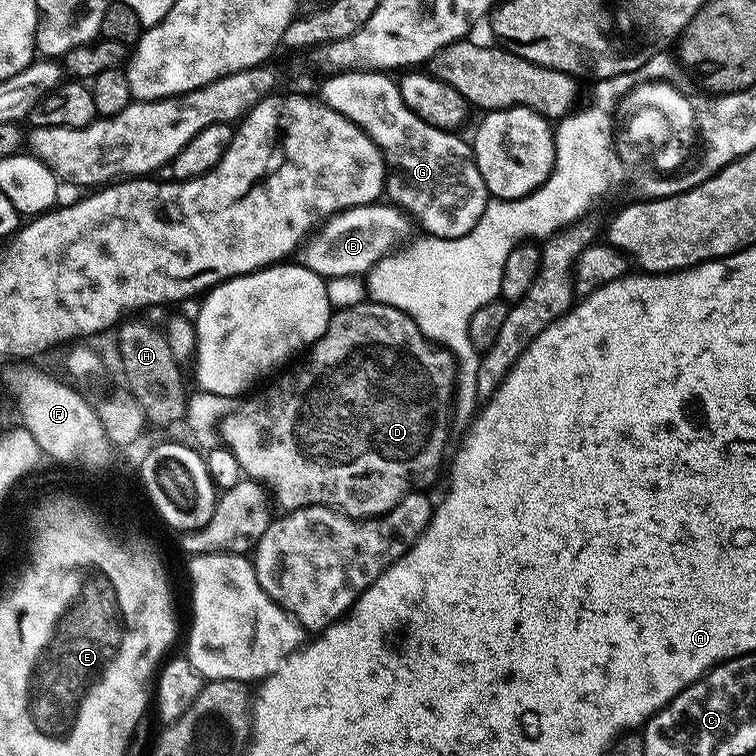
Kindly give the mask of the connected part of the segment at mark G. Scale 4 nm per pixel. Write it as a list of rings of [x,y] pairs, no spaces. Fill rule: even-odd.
[[[337,72],[320,88],[319,99],[350,118],[384,153],[386,196],[425,228],[428,236],[462,238],[478,226],[490,199],[478,174],[471,143],[452,130],[435,128],[402,102],[399,83],[382,72]]]

